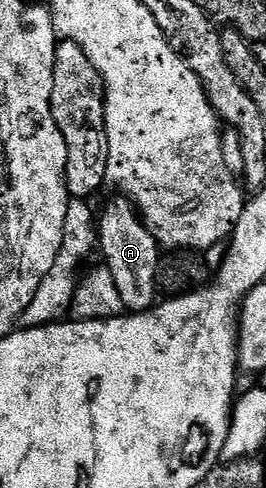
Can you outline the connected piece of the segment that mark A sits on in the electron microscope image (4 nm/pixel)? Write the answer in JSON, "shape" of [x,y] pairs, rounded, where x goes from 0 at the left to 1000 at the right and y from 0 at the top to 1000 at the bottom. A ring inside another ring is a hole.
{"shape":[[[429,398],[429,404],[398,418],[398,428],[376,434],[376,449],[361,459],[368,488],[376,494],[376,518],[391,531],[391,547],[421,553],[421,570],[436,578],[436,588],[451,592],[451,619],[477,641],[553,639],[560,631],[583,629],[598,613],[594,572],[586,553],[602,531],[602,502],[579,477],[553,467],[549,457],[519,439],[519,428],[477,404],[455,398]]]}

